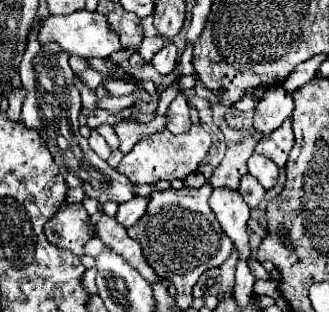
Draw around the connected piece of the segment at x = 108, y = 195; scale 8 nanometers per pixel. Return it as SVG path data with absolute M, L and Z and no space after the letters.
M36 25L28 33L28 45L26 45L26 51L20 63L20 77L26 89L26 101L22 107L24 125L40 133L40 139L52 153L68 187L82 187L84 193L96 199L98 203L130 201L134 193L132 193L132 183L128 181L128 177L120 175L106 161L102 161L88 147L88 139L84 139L78 131L80 129L78 115L80 115L82 99L80 99L80 91L76 89L76 85L72 85L76 75L68 63L70 55L58 49L58 45L40 45L36 37L36 29L40 27Z

